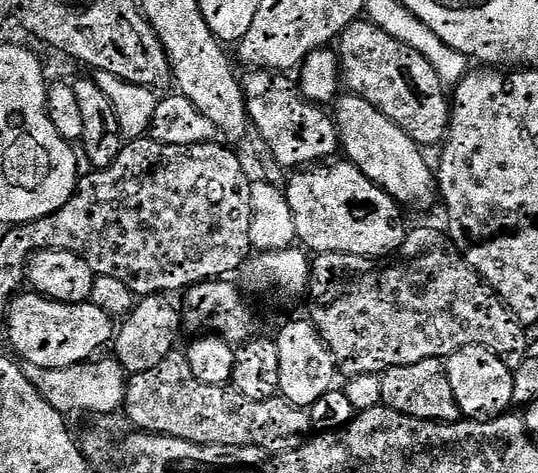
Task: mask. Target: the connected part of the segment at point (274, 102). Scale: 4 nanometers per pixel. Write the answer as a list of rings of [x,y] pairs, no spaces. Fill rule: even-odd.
[[[256,68],[243,75],[242,85],[249,123],[254,130],[256,126],[273,160],[292,172],[335,159],[341,144],[335,117],[329,111],[327,114],[323,105],[308,101],[299,85],[288,78],[291,77],[284,72]]]

